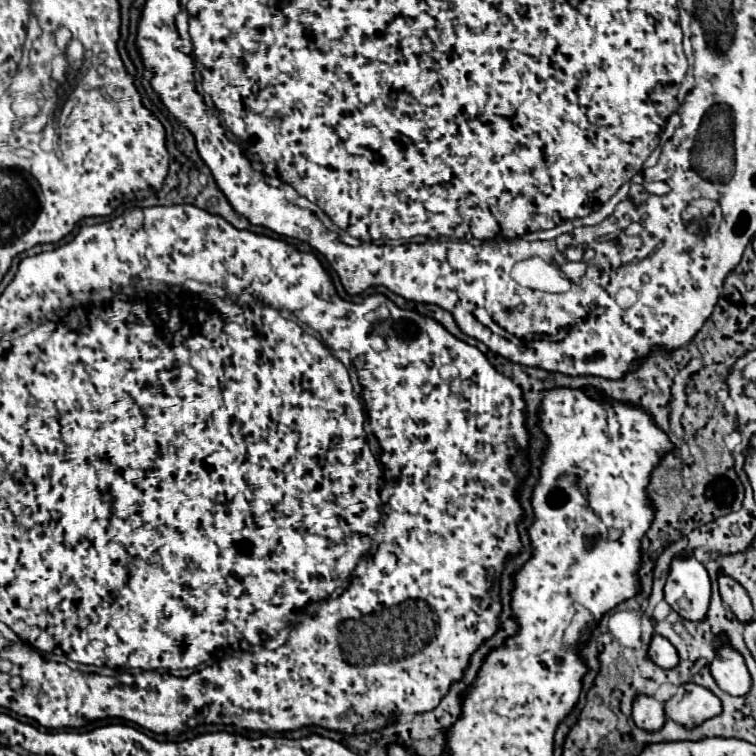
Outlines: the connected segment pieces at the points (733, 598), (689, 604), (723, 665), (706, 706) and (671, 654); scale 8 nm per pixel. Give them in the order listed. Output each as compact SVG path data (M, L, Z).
M719 571L717 581L719 581L719 593L721 593L723 601L731 605L737 619L749 621L753 615L753 607L751 607L751 599L749 599L747 591L743 591L743 587L739 587L739 583L735 583L735 579L731 579L723 571Z
M677 555L671 559L665 579L665 601L683 619L701 621L711 599L711 581L705 567L693 555Z
M725 635L719 637L717 655L711 663L711 675L717 685L729 695L745 695L751 687L751 675L747 671L745 659L731 647Z
M683 683L679 685L677 693L665 703L665 713L685 727L695 727L705 719L719 715L721 701L705 687L699 687L695 683Z
M657 633L651 637L651 643L649 643L649 651L647 653L649 653L649 659L653 663L657 663L659 667L663 667L663 669L671 669L679 661L675 647L665 637L661 637Z

